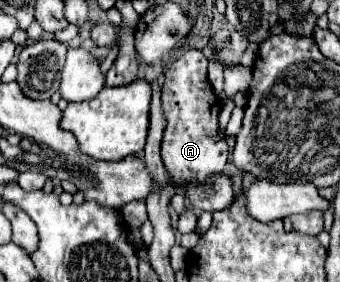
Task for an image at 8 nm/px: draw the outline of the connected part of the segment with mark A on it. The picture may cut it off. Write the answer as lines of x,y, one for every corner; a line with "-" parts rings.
196,48
186,50
178,60
166,70
166,80
162,86
162,106
166,114
166,132
162,140
162,160
172,174
172,178
208,178
224,170
228,160
228,146
222,140
216,140
218,134
218,114
222,100
216,96
212,84
206,76
208,60

